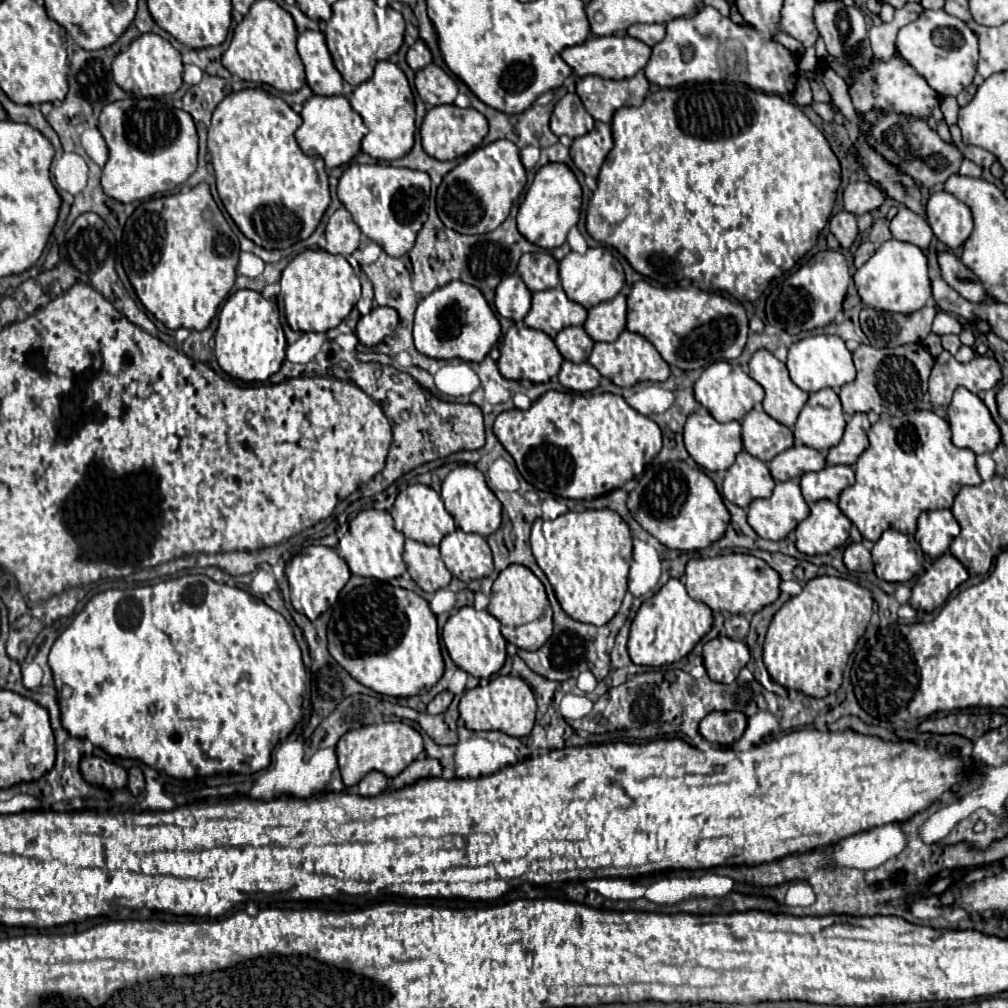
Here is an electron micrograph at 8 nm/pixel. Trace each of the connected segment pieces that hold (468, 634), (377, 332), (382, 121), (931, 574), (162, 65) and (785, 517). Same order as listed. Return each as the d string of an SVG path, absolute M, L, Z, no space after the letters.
M472 606L460 608L444 624L442 640L446 644L446 650L452 658L452 662L458 668L462 668L464 672L468 672L480 680L488 680L492 674L496 674L504 666L506 640L500 634L500 622L486 610L474 610Z
M378 306L358 320L356 336L364 346L376 346L390 336L397 326L398 312L388 306Z
M390 60L378 62L374 68L374 76L368 82L354 88L350 104L362 116L368 128L368 134L362 140L362 152L366 152L376 160L396 160L412 150L416 132L414 94L406 74L394 62Z
M950 554L936 558L912 588L910 606L922 612L934 612L940 608L952 590L968 580L968 570Z
M142 34L112 62L114 82L134 96L164 96L174 94L182 86L182 58L180 52L158 34Z
M798 480L778 482L770 498L754 500L748 508L750 526L766 540L784 540L808 514Z

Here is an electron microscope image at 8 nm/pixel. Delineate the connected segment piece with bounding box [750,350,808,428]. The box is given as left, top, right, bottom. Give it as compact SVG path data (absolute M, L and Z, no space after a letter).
M758 350L750 360L750 376L766 390L766 414L792 428L808 400L808 394L792 384L786 364L772 356L768 350Z

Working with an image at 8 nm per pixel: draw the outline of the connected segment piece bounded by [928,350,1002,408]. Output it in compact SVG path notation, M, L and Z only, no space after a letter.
M942 352L936 358L936 366L930 374L928 394L930 402L938 406L948 406L952 394L958 386L968 388L970 392L978 394L982 390L994 388L1002 380L1002 370L996 358L976 356L968 364L960 364L950 352Z

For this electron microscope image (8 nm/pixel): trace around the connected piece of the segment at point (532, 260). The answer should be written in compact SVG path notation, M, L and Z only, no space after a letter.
M550 252L524 254L518 262L518 272L532 292L556 288L560 284L558 262Z

